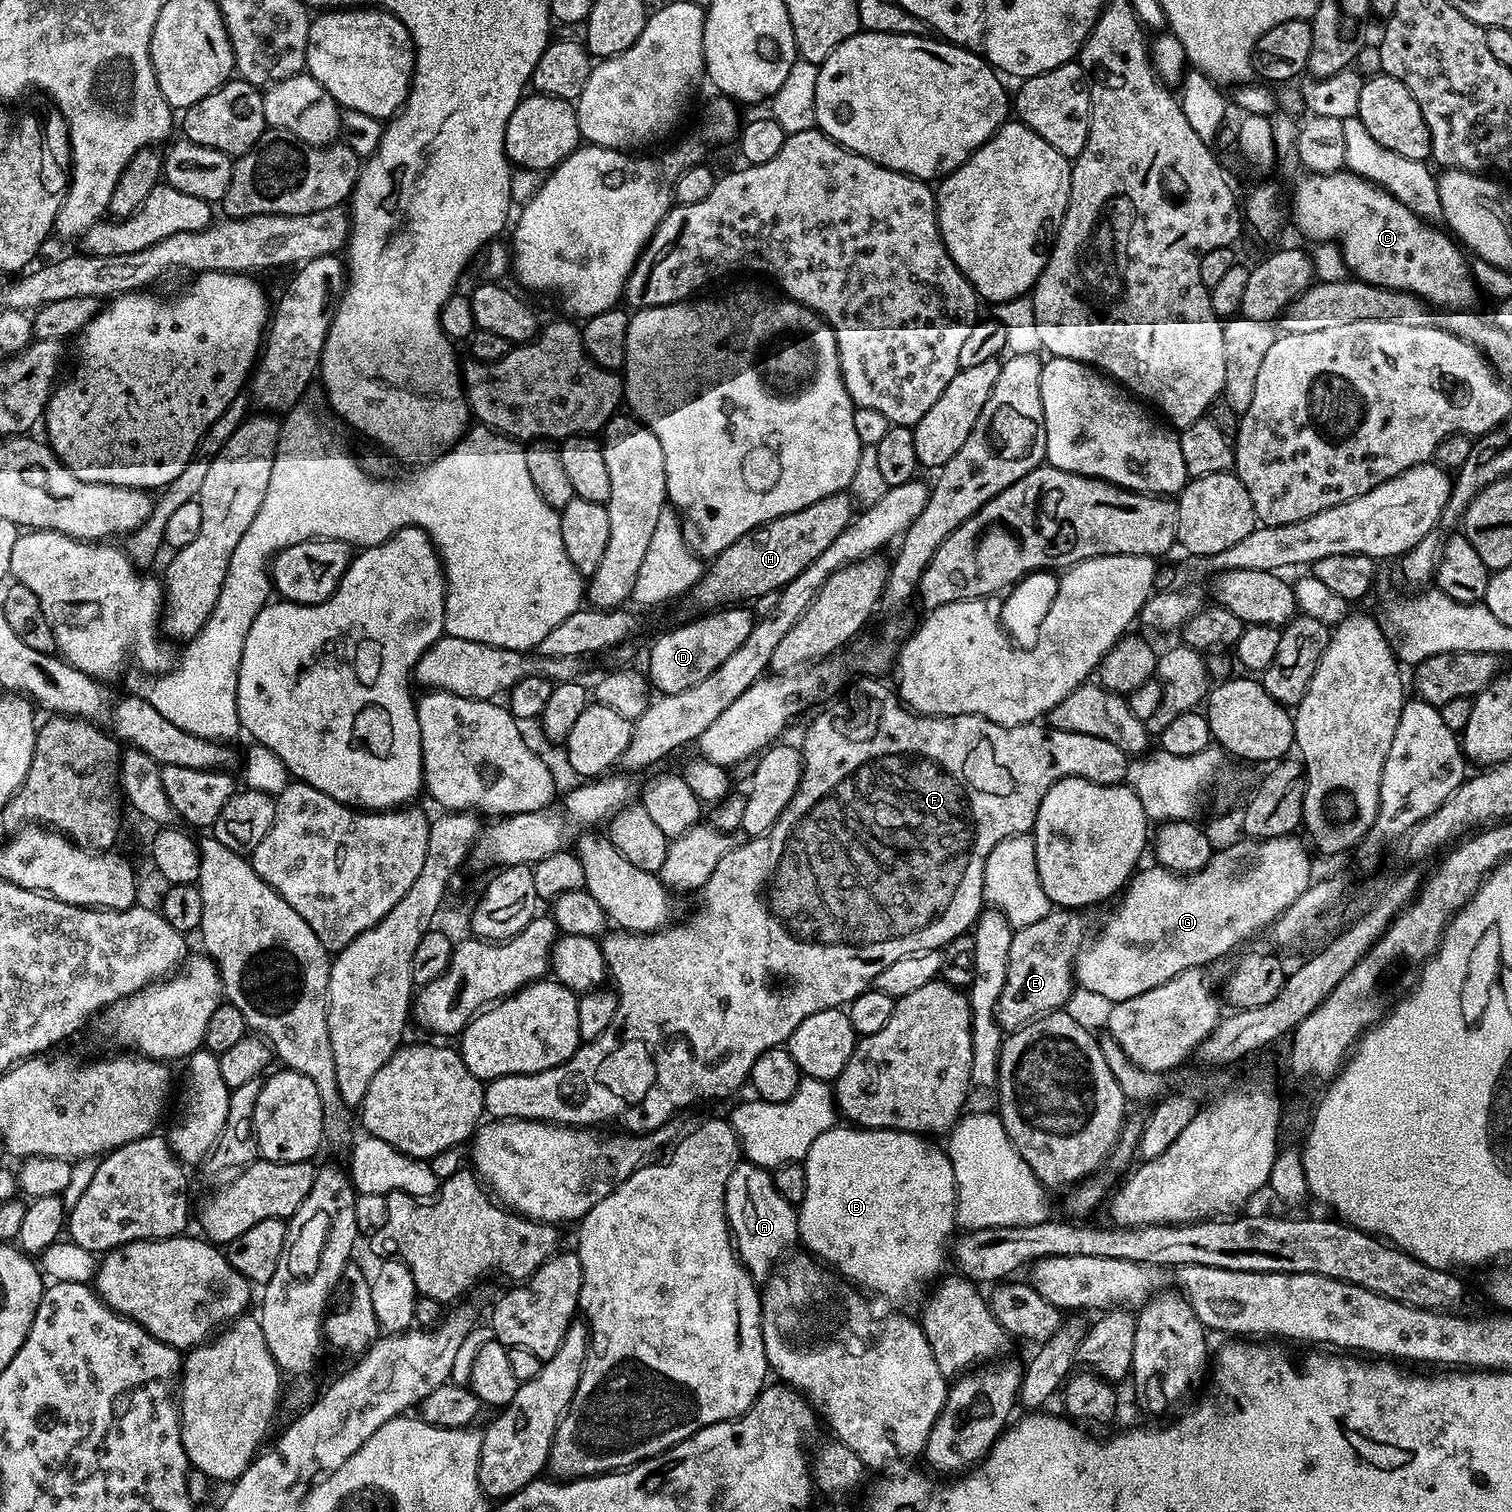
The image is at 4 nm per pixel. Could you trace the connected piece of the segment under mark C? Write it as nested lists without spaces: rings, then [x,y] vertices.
[[[1341,170],[1323,176],[1304,174],[1292,192],[1292,220],[1311,242],[1335,242],[1340,245],[1344,265],[1355,279],[1399,292],[1409,292],[1436,308],[1468,308],[1476,300],[1478,285],[1472,279],[1472,265],[1461,247],[1445,232],[1431,228],[1385,188],[1379,188],[1354,172]]]

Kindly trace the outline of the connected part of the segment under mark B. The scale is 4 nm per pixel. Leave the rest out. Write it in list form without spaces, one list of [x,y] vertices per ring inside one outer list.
[[[833,1126],[819,1134],[802,1161],[806,1170],[806,1194],[804,1195],[804,1201],[798,1206],[796,1218],[799,1243],[801,1245],[804,1243],[809,1248],[805,1249],[813,1257],[819,1258],[825,1265],[831,1266],[843,1279],[853,1285],[859,1286],[861,1289],[869,1288],[872,1292],[881,1292],[882,1295],[889,1296],[892,1300],[912,1300],[924,1287],[926,1287],[925,1289],[929,1287],[928,1280],[933,1279],[932,1281],[935,1281],[945,1271],[945,1269],[943,1270],[944,1252],[946,1256],[944,1243],[947,1242],[948,1244],[953,1239],[954,1233],[952,1234],[952,1231],[955,1229],[957,1231],[958,1228],[956,1217],[957,1189],[952,1163],[943,1147],[935,1148],[928,1141],[931,1139],[915,1132],[899,1132],[893,1128],[844,1127],[848,1128]]]

